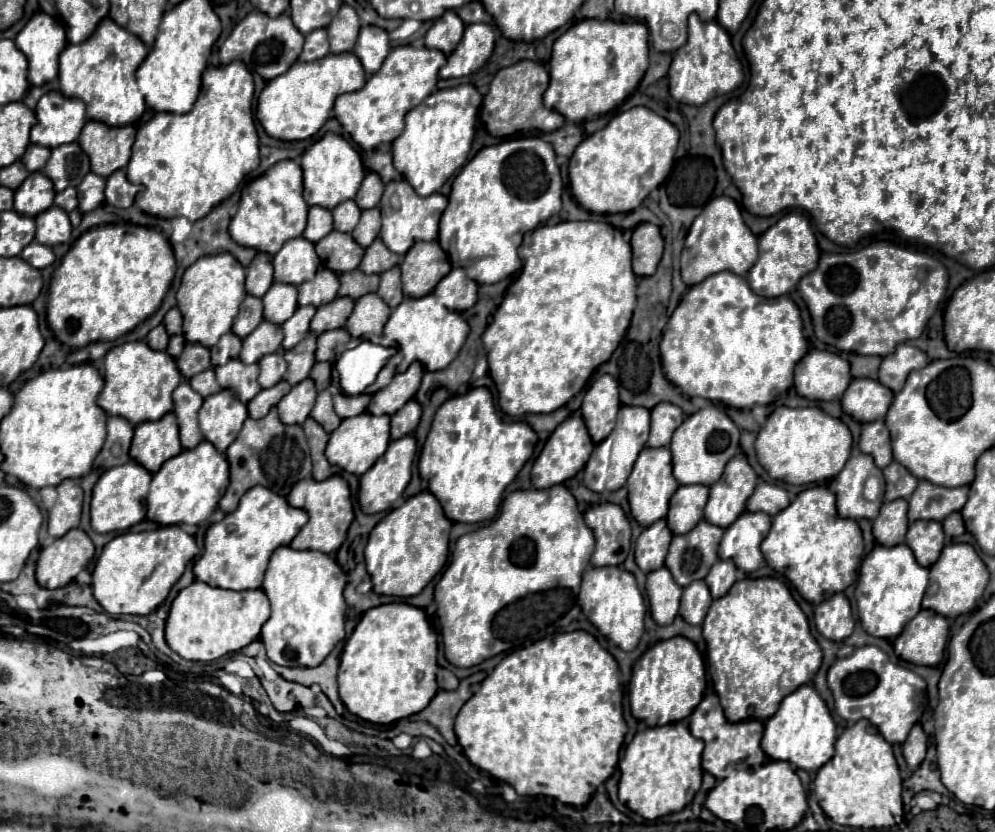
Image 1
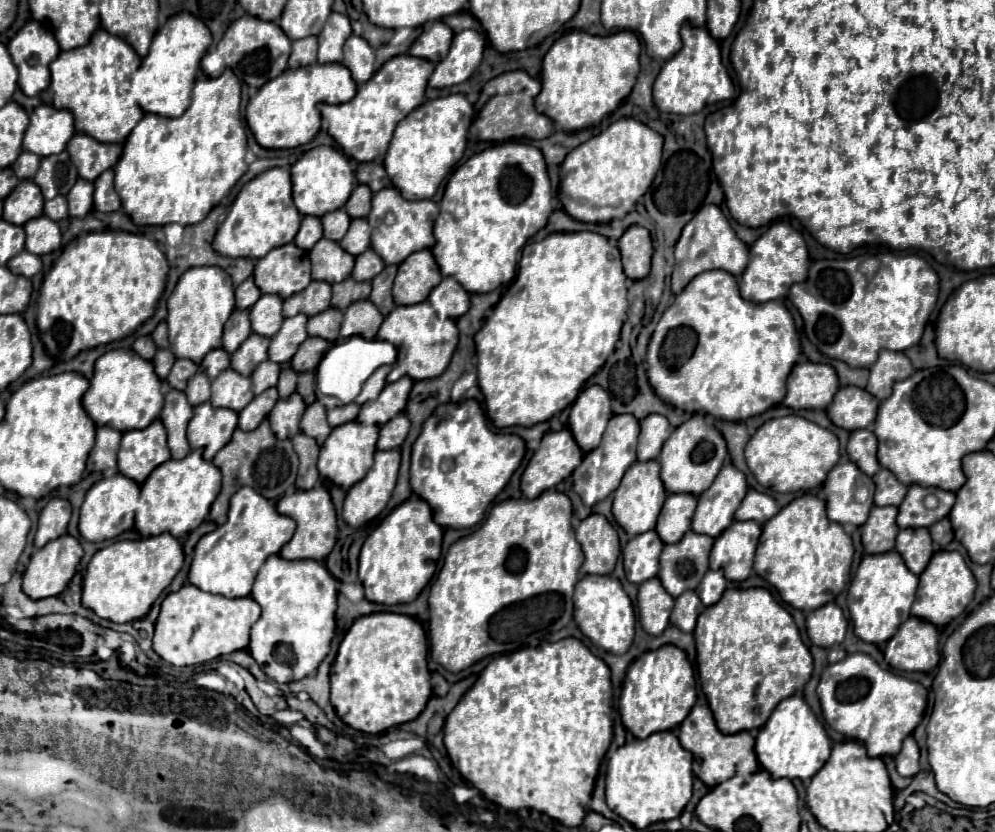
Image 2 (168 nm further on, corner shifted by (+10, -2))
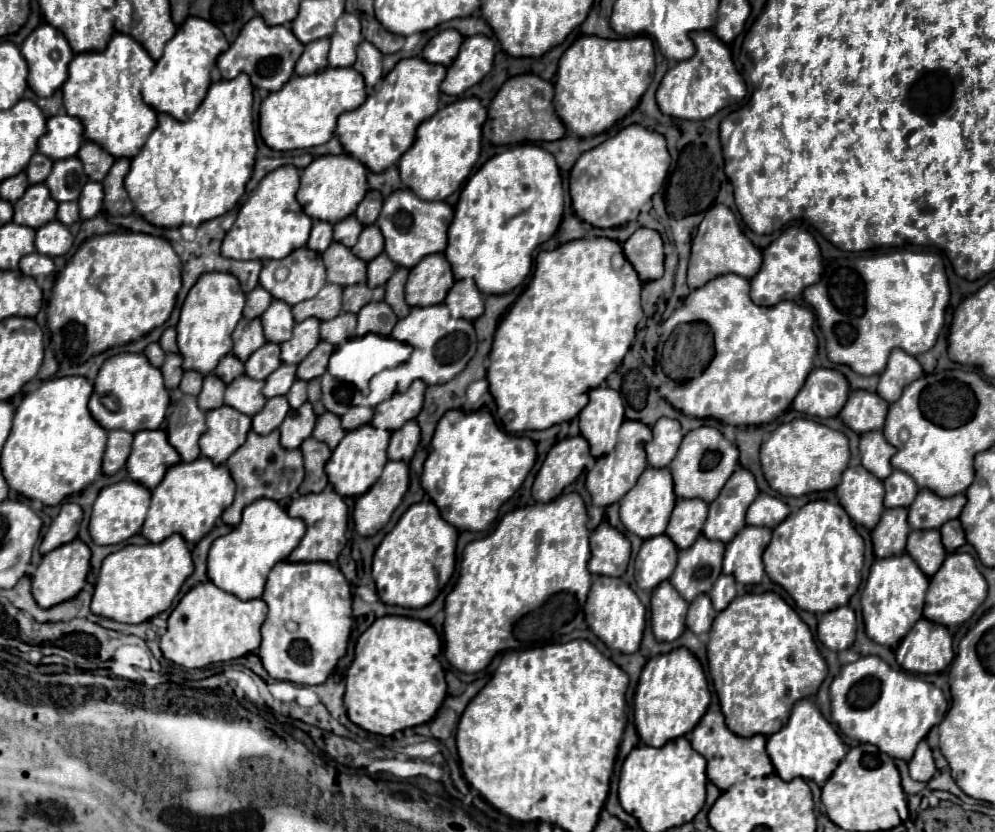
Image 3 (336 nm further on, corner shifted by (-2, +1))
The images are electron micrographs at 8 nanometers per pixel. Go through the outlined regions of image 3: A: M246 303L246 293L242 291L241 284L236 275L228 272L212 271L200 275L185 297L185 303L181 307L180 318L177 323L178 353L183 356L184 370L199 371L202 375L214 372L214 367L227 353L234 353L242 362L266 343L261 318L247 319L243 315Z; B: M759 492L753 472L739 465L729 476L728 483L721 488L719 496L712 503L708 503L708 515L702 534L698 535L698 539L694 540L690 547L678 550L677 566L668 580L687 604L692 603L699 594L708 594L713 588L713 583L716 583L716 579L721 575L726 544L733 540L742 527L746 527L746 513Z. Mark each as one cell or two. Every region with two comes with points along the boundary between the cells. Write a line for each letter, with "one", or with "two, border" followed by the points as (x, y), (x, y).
A: two, border (244, 316), (236, 323), (231, 333), (232, 351)
B: two, border (701, 534), (705, 534), (711, 539), (719, 539), (725, 544)

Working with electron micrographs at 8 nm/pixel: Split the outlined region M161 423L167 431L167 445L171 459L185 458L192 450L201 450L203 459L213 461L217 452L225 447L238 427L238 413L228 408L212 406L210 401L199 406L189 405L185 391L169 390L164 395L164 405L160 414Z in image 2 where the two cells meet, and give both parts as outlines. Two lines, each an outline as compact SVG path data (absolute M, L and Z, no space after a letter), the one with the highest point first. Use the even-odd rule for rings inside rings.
M172 389L164 395L160 420L167 431L171 459L185 458L192 451L187 431L193 410L194 406L189 405L185 391Z
M210 401L195 406L188 425L188 441L192 450L201 450L203 459L213 461L238 427L238 413L212 406Z

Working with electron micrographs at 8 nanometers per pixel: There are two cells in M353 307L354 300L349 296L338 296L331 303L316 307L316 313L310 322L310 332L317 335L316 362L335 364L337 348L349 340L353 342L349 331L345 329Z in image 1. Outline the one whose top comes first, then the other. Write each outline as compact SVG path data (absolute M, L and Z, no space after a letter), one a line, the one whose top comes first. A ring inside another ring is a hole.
M338 296L331 303L316 307L310 322L310 332L316 335L334 328L343 328L348 316L352 314L354 300L349 296Z
M334 328L331 331L322 332L317 335L317 350L315 352L316 362L327 361L335 364L337 361L337 348L341 344L352 341L349 331L343 328Z

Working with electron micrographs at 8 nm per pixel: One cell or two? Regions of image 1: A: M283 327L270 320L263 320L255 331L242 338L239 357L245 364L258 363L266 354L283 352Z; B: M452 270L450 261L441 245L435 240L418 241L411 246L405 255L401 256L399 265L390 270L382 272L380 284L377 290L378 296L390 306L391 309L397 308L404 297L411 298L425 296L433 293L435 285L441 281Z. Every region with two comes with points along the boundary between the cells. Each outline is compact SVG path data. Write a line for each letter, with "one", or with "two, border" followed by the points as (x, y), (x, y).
A: one
B: two, border (399, 265), (401, 288), (404, 296)

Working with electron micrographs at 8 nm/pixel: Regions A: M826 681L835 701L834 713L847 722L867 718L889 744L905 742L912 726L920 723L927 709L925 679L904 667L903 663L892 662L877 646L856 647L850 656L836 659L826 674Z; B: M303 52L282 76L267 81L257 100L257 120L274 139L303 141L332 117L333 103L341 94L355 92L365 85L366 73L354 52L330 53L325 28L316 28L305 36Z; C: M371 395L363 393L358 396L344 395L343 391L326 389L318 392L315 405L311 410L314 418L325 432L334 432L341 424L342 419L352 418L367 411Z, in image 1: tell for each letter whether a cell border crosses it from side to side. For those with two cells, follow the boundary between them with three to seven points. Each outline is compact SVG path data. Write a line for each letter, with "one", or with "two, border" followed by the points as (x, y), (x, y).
A: one
B: two, border (329, 53), (318, 59), (298, 61)
C: two, border (333, 392), (331, 398), (334, 412), (341, 419)

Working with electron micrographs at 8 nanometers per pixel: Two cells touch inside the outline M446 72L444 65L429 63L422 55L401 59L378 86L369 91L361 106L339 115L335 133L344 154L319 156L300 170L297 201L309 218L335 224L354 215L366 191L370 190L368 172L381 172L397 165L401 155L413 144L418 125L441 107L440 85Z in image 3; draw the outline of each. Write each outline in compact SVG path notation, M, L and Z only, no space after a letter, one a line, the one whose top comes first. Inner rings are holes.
M422 55L398 61L378 86L369 91L361 106L339 115L335 133L344 154L360 160L365 168L373 172L397 165L401 155L413 144L418 125L430 119L441 107L440 85L446 72L444 65L429 63Z
M329 154L314 158L308 167L300 170L297 201L301 204L302 211L313 221L335 224L346 216L354 215L358 204L365 198L366 191L370 190L368 172L365 164L349 154Z

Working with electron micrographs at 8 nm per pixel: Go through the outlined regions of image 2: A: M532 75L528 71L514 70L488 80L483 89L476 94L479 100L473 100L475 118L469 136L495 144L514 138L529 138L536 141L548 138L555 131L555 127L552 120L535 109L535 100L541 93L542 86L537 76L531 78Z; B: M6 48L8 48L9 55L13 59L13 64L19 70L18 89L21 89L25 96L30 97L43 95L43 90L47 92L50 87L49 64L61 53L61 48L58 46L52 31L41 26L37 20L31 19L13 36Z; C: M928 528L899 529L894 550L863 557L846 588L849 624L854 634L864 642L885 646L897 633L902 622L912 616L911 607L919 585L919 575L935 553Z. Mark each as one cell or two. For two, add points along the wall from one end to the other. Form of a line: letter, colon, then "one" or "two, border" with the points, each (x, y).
A: one
B: one
C: two, border (894, 549), (908, 568), (918, 576)

